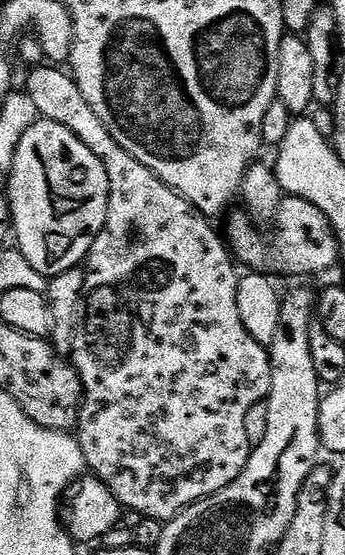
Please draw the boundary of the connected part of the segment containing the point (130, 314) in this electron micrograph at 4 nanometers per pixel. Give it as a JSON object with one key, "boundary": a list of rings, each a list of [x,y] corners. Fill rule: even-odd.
{"boundary":[[[43,64],[33,67],[29,71],[24,93],[32,100],[32,104],[36,104],[39,115],[48,120],[52,120],[56,124],[64,124],[64,128],[68,128],[68,132],[72,132],[84,144],[88,144],[88,148],[92,148],[92,152],[100,160],[100,164],[104,164],[104,172],[108,172],[108,180],[110,181],[110,199],[108,200],[108,216],[106,217],[106,227],[100,232],[100,236],[92,244],[90,253],[84,263],[86,271],[86,283],[82,289],[82,309],[80,317],[76,322],[74,332],[74,348],[72,351],[72,365],[78,369],[78,375],[82,381],[82,410],[78,414],[78,425],[76,427],[76,437],[80,448],[84,452],[84,460],[88,467],[89,473],[93,477],[98,478],[111,490],[112,496],[116,498],[122,508],[131,510],[134,514],[143,514],[146,518],[155,518],[158,524],[165,524],[171,518],[175,518],[177,514],[187,510],[193,502],[199,502],[201,498],[212,496],[216,492],[223,490],[228,484],[232,484],[232,480],[236,480],[236,476],[240,476],[240,472],[244,472],[244,468],[250,459],[250,451],[252,445],[248,440],[248,433],[245,427],[245,417],[251,411],[252,406],[257,402],[265,402],[270,397],[270,385],[272,384],[272,372],[270,371],[270,356],[267,347],[262,346],[256,340],[252,340],[252,336],[248,332],[248,328],[244,328],[244,320],[240,318],[240,308],[237,304],[238,296],[238,280],[240,277],[239,271],[234,271],[236,267],[235,259],[232,257],[231,251],[228,249],[227,243],[224,241],[223,235],[218,234],[213,230],[211,219],[205,214],[199,214],[185,198],[181,198],[176,191],[171,190],[169,186],[164,185],[157,176],[148,168],[144,168],[144,164],[140,164],[140,160],[136,160],[128,152],[124,152],[124,148],[120,148],[120,144],[116,144],[116,140],[112,136],[112,132],[108,132],[108,128],[104,128],[104,120],[100,120],[100,116],[96,116],[96,112],[92,112],[92,104],[88,104],[88,100],[84,100],[84,92],[80,92],[80,88],[74,83],[73,77],[65,69],[59,68],[54,64]]]}

